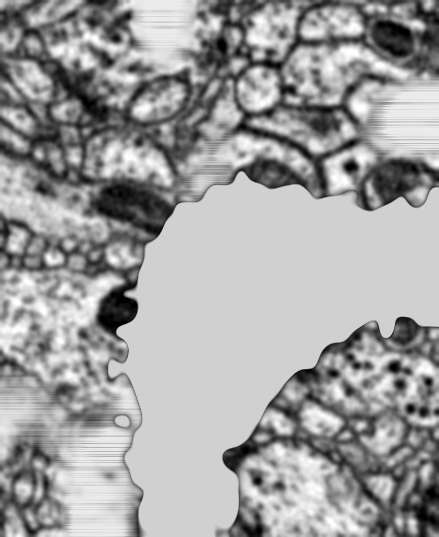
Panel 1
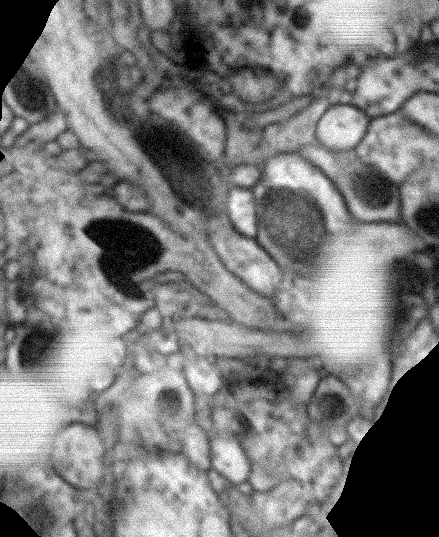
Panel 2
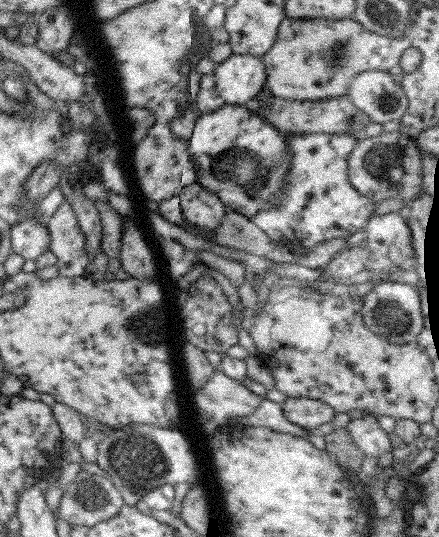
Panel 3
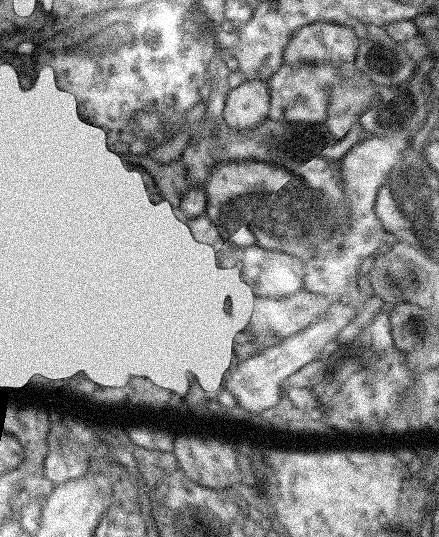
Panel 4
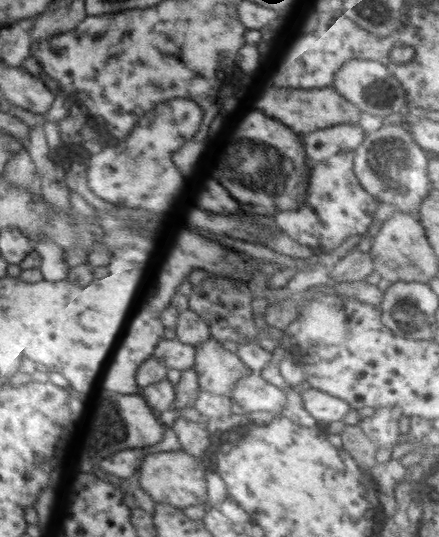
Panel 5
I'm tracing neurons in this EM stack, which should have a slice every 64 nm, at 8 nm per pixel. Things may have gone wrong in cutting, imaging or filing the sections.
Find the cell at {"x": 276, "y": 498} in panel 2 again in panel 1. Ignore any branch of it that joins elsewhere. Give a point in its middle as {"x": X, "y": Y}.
{"x": 388, "y": 432}

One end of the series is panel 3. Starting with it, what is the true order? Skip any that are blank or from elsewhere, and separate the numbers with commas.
3, 5, 1, 2, 4

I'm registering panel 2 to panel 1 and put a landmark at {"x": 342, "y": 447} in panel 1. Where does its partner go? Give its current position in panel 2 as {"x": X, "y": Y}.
{"x": 234, "y": 496}

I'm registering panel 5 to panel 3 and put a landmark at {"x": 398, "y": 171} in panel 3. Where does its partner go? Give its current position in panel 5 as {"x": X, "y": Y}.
{"x": 401, "y": 167}

